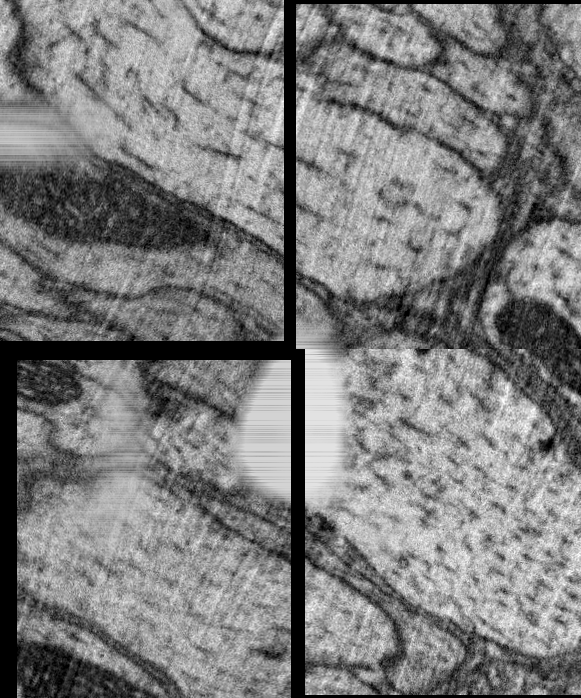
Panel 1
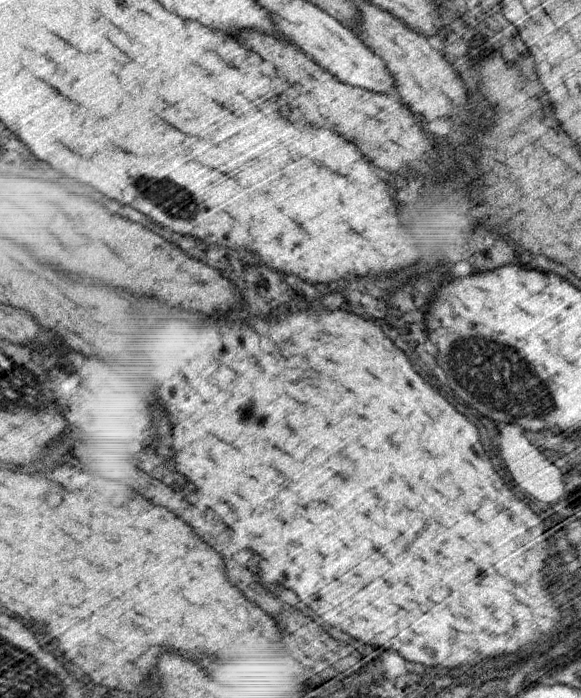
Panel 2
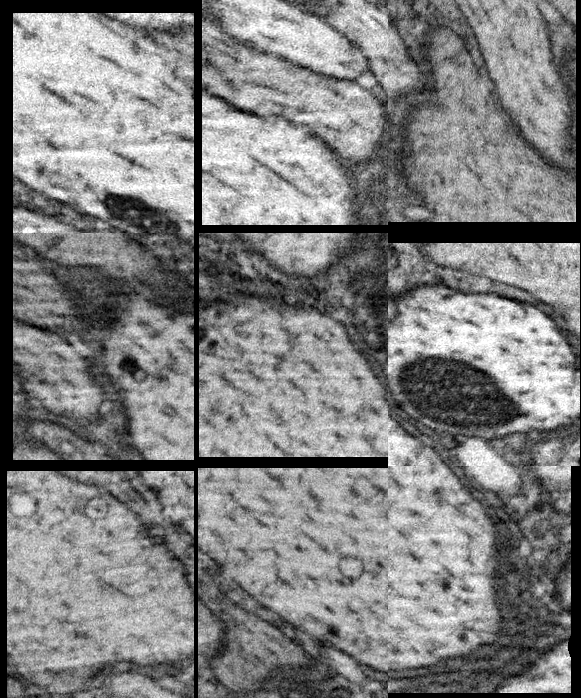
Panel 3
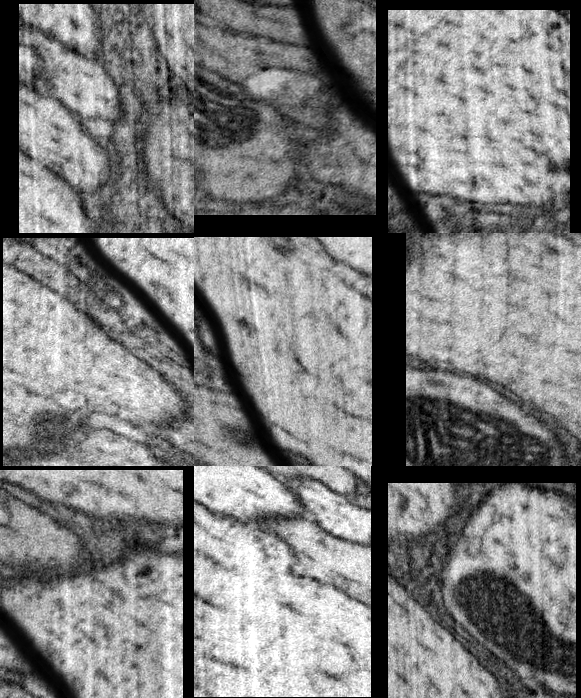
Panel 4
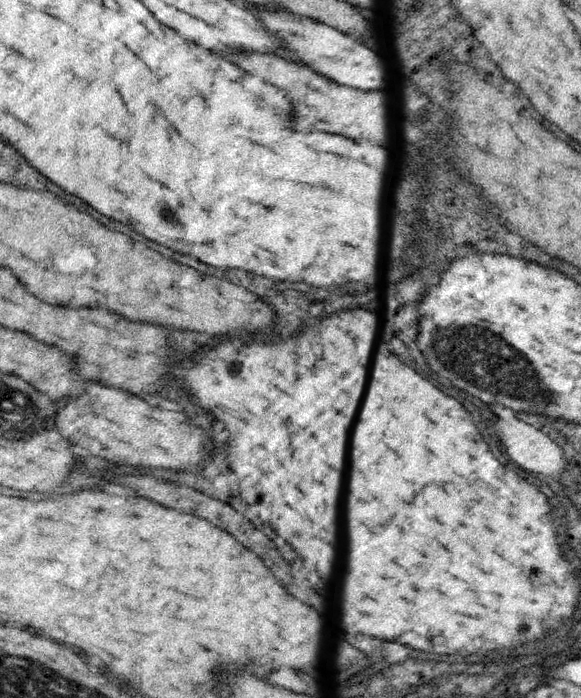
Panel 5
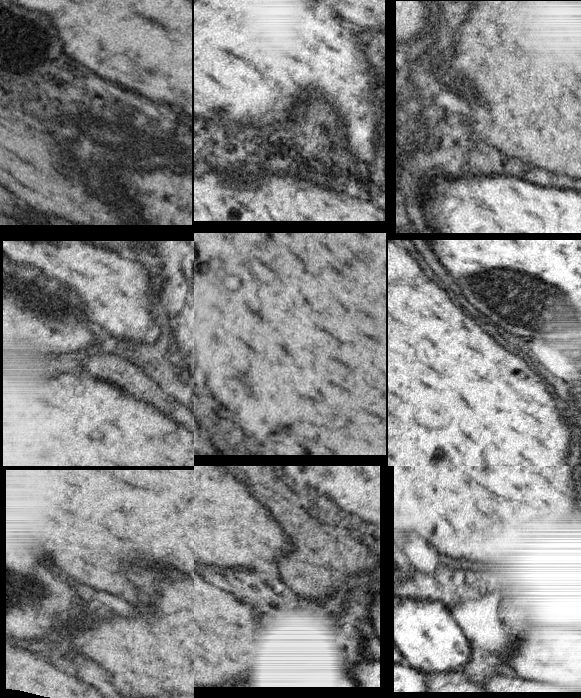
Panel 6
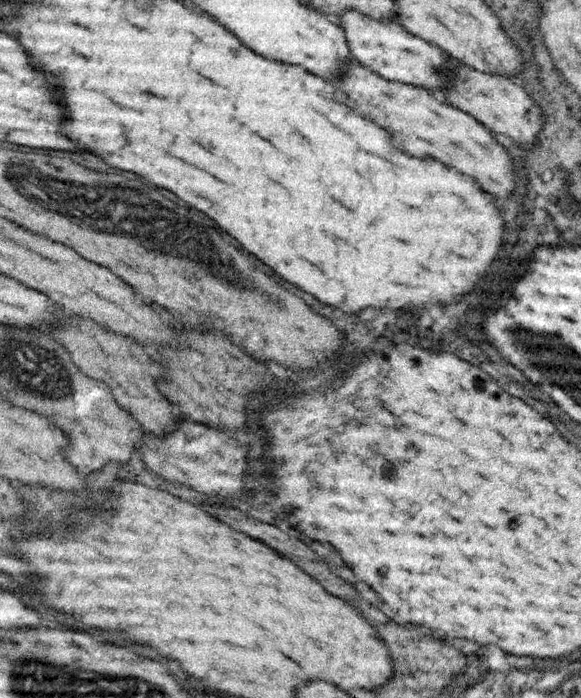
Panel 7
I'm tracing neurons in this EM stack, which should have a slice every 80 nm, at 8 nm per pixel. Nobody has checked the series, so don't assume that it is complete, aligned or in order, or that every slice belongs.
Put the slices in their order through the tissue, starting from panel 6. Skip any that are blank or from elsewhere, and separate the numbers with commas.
6, 3, 2, 5, 4, 1, 7

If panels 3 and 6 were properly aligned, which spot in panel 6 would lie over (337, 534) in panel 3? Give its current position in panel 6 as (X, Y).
(432, 438)

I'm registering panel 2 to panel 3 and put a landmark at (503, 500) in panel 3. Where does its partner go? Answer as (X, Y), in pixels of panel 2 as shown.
(538, 497)

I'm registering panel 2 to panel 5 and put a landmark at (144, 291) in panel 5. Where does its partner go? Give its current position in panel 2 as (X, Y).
(143, 272)

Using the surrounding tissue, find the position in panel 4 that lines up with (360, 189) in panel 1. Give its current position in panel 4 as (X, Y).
(336, 659)

